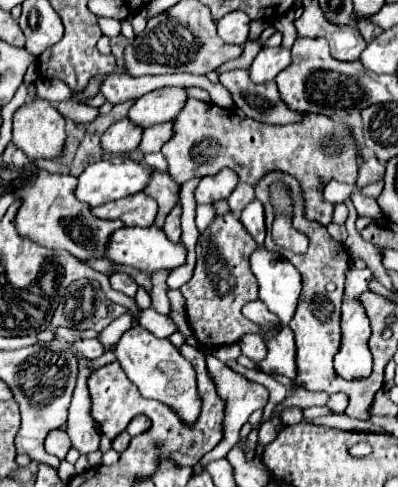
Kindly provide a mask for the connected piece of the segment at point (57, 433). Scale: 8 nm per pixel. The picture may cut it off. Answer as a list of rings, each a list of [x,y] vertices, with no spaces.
[[[52,430],[50,434],[48,434],[48,438],[46,438],[46,444],[44,444],[44,450],[48,452],[48,454],[54,454],[56,458],[60,458],[60,460],[64,460],[66,458],[66,454],[68,454],[68,450],[72,448],[72,444],[70,444],[70,438],[68,438],[68,434],[64,432],[64,430]]]

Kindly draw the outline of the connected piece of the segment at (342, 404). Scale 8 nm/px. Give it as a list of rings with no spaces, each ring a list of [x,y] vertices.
[[[338,392],[338,394],[332,394],[330,398],[328,398],[328,402],[326,402],[326,408],[330,408],[332,412],[336,412],[336,414],[340,414],[340,412],[344,412],[344,408],[348,406],[348,396],[346,394],[342,394],[342,392]]]

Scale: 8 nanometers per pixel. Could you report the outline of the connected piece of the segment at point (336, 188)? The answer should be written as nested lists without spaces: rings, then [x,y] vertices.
[[[331,180],[325,187],[323,196],[326,200],[335,203],[338,199],[346,199],[350,197],[356,186],[345,183],[339,183],[335,180]]]

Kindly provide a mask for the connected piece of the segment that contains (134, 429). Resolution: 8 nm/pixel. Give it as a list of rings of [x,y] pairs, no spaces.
[[[136,416],[136,418],[132,418],[132,422],[128,424],[128,428],[126,428],[126,432],[130,434],[130,436],[138,436],[138,434],[142,434],[142,432],[148,432],[150,430],[150,420],[146,418],[146,416]]]

